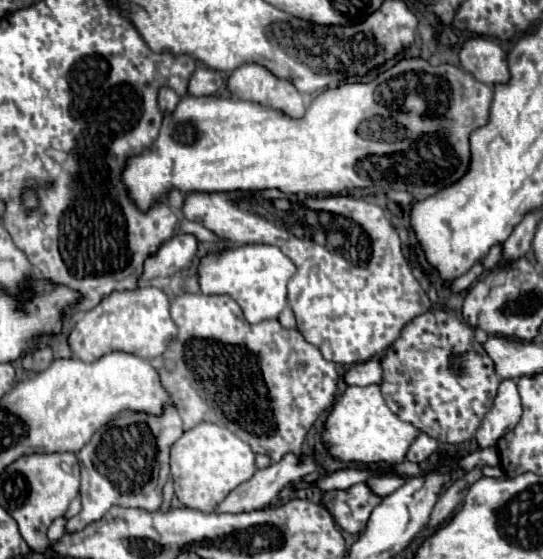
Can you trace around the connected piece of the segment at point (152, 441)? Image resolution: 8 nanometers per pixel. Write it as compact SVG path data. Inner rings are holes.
M166 408L164 414L150 416L140 412L122 412L114 422L102 426L92 440L76 454L82 466L82 510L68 520L66 532L78 532L90 522L100 520L112 506L140 506L156 512L162 504L162 486L170 472L170 446L182 436L182 420L176 408ZM130 466L132 470L124 470Z

